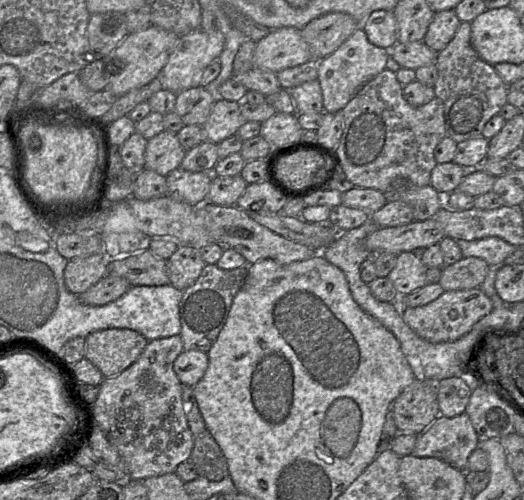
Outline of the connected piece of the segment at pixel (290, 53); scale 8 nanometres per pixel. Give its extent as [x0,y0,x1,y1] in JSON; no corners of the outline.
[253,27,312,73]

